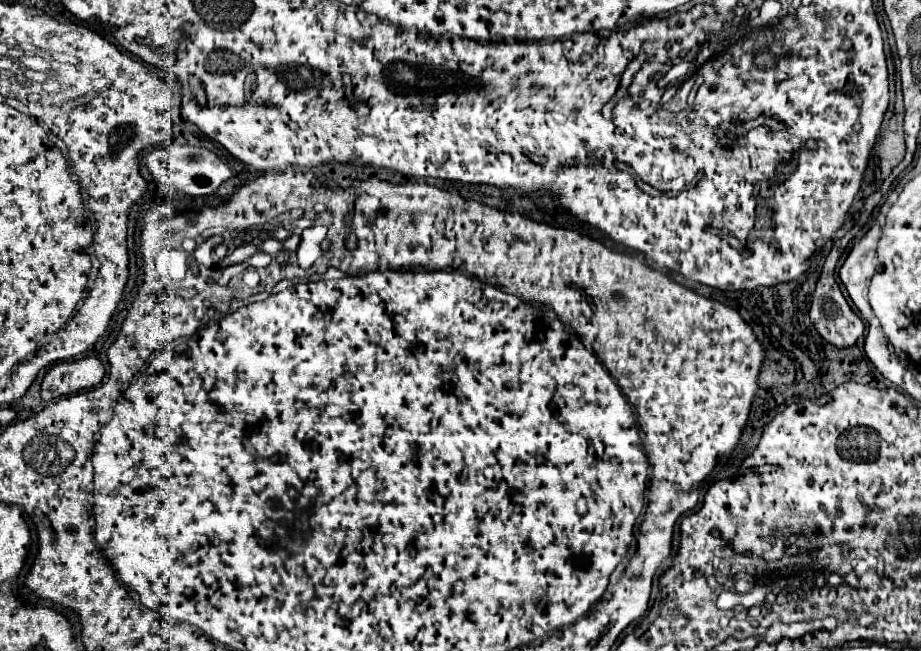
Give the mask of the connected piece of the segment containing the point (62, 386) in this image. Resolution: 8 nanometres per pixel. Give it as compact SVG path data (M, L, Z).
M80 358L52 366L42 380L42 400L56 400L80 390L94 388L104 378L104 366L98 358Z

